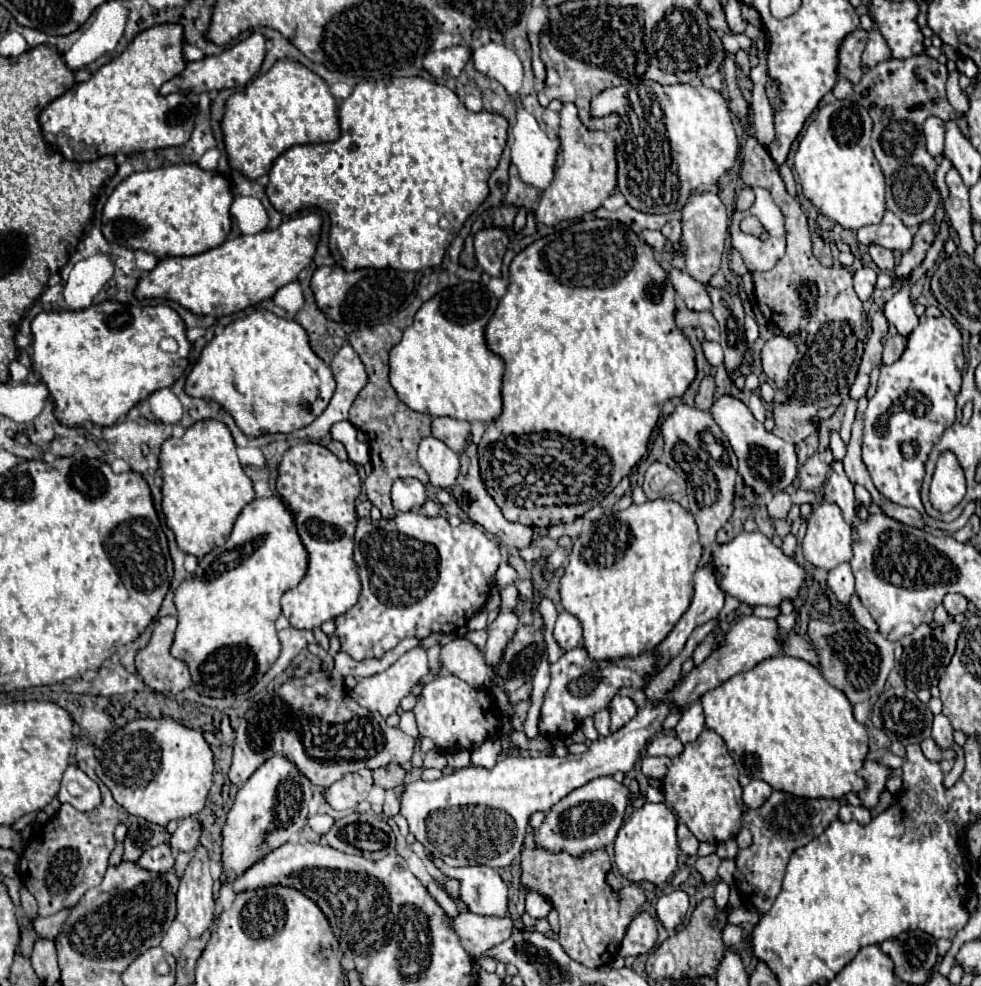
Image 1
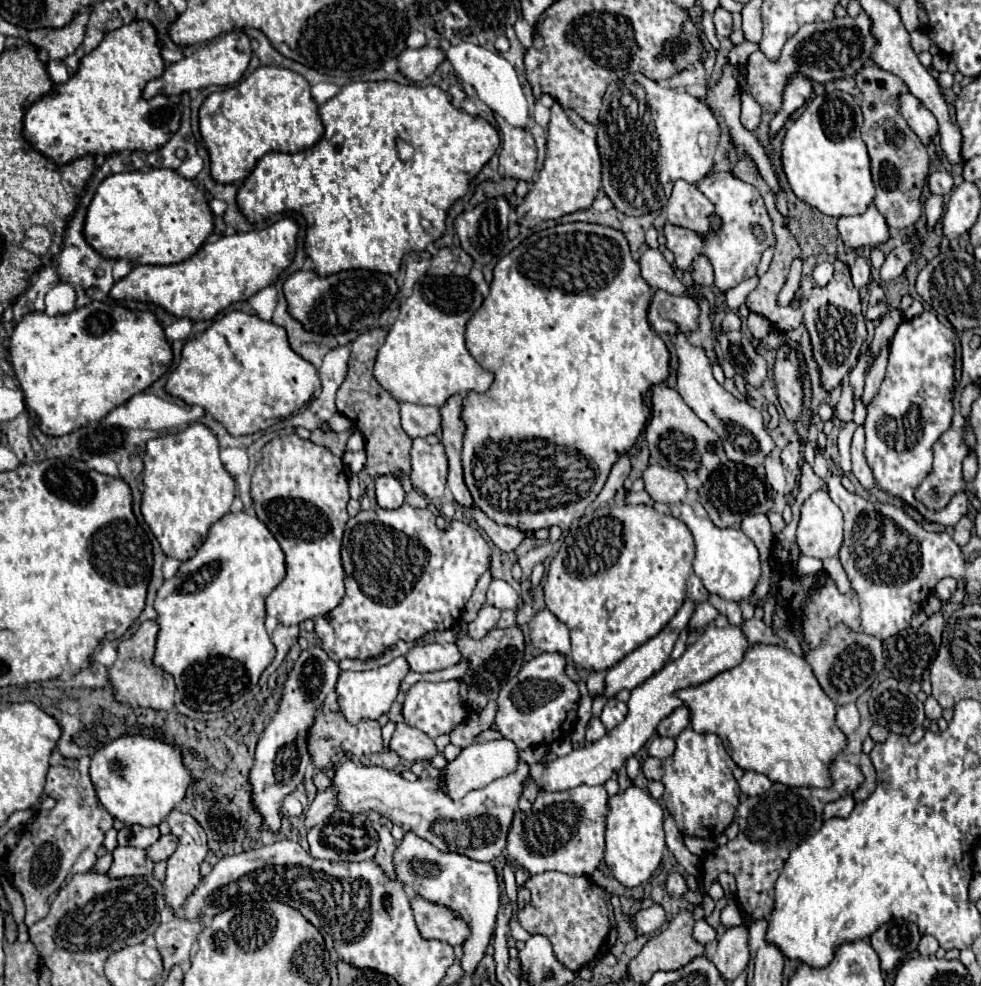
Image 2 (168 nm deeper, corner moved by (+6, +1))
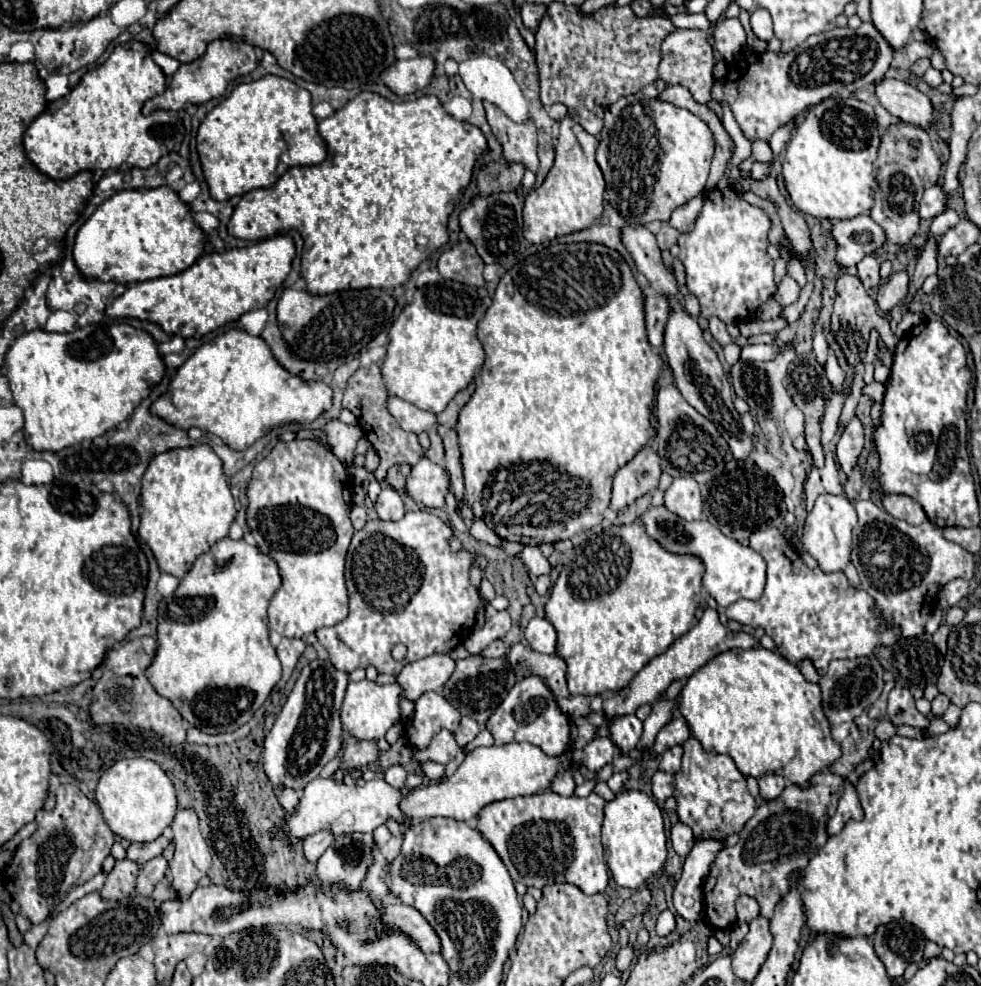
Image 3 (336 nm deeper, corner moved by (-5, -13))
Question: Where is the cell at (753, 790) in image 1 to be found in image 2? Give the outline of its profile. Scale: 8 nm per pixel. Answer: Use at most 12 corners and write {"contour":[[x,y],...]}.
{"contour":[[745,771],[739,779],[743,795],[769,791],[771,781],[761,773]]}

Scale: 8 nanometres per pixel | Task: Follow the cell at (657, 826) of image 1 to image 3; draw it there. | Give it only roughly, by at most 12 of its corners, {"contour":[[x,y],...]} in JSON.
{"contour":[[634,789],[604,805],[602,845],[620,887],[666,861],[656,801]]}

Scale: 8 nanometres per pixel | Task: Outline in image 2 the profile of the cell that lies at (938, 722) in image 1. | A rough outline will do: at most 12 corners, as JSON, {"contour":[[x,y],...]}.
{"contour":[[929,695],[925,701],[927,719],[941,719],[943,709]]}

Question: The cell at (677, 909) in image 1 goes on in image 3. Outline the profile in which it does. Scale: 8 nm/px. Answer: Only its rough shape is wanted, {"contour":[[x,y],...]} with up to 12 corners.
{"contour":[[700,839],[674,887],[676,911],[696,921],[702,883],[722,841]]}

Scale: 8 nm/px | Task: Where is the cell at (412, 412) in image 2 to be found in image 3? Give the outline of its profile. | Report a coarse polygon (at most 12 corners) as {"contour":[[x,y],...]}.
{"contour":[[388,397],[388,411],[404,431],[422,433],[436,415],[400,397]]}

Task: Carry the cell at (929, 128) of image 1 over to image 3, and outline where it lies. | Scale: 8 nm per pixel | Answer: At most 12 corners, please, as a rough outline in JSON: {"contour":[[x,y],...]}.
{"contour":[[880,79],[876,97],[904,123],[934,125],[930,99],[906,81]]}

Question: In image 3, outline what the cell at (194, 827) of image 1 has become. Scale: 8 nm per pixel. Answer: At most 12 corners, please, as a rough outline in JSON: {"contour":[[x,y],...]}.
{"contour":[[164,855],[142,865],[136,879],[136,895],[150,897],[164,877]]}

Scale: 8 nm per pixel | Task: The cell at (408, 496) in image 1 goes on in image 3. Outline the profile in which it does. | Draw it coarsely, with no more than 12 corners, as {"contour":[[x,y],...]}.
{"contour":[[384,485],[376,513],[384,521],[404,517],[404,503],[396,489]]}

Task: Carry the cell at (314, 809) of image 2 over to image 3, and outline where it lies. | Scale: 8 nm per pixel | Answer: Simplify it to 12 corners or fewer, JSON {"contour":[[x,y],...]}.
{"contour":[[328,831],[310,835],[302,847],[304,859],[316,863],[330,847]]}

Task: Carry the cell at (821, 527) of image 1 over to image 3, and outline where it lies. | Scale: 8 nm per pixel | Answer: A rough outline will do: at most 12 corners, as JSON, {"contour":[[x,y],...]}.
{"contour":[[820,495],[802,533],[824,573],[850,563],[856,511]]}

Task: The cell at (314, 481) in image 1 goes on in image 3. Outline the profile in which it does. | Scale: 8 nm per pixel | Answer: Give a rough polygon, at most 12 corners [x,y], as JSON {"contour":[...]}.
{"contour":[[312,439],[254,465],[246,523],[282,585],[268,627],[348,615],[346,465]]}

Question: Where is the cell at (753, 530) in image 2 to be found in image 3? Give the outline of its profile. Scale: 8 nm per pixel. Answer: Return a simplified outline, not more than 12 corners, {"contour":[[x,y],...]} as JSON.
{"contour":[[776,527],[750,547],[764,593],[726,617],[762,627],[788,663],[836,657],[894,645],[842,571],[808,569]]}

